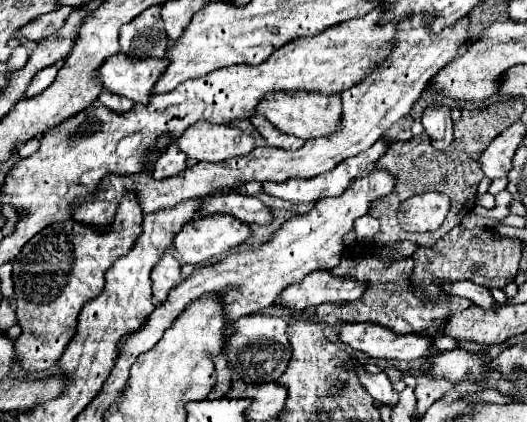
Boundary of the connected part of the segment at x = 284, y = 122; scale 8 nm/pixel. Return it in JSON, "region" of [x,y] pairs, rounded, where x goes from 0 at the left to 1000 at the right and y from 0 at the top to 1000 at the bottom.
{"region":[[[510,220],[484,268],[503,273],[526,306],[545,320],[571,329],[620,325],[636,315],[647,277],[647,230],[643,225],[605,225],[605,220]]]}

